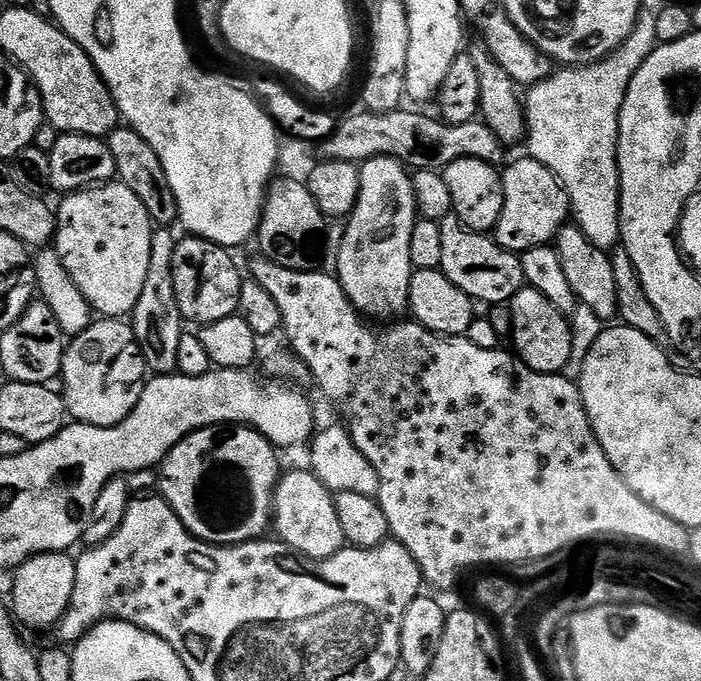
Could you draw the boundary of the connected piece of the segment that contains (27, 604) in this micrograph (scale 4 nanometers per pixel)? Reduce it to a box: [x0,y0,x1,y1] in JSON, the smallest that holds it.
[10,552,76,629]

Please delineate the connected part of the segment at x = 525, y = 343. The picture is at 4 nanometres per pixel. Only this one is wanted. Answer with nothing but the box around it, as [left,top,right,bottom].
[511,287,572,374]

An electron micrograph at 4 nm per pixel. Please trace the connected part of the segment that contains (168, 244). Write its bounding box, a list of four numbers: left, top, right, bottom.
[130,228,184,374]

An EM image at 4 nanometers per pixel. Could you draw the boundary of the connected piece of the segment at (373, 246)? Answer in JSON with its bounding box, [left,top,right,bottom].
[334,156,417,322]

